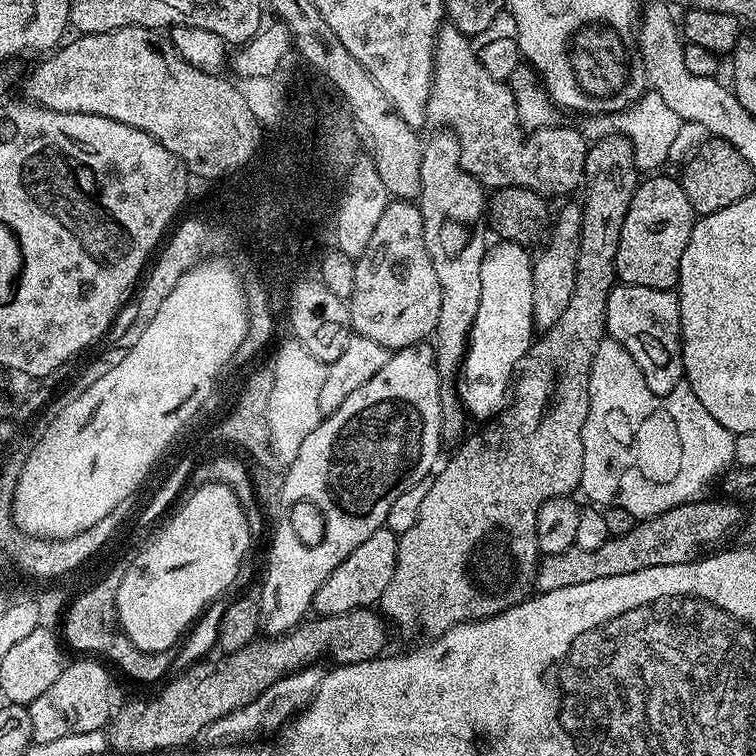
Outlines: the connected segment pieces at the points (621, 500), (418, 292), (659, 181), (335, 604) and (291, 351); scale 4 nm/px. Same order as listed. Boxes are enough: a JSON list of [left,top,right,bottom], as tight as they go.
[[580,338,736,521],[347,199,442,350],[616,174,698,290],[314,526,397,616],[271,338,326,460]]

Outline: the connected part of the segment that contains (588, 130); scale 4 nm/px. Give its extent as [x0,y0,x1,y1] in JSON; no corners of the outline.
[578,90,682,172]

